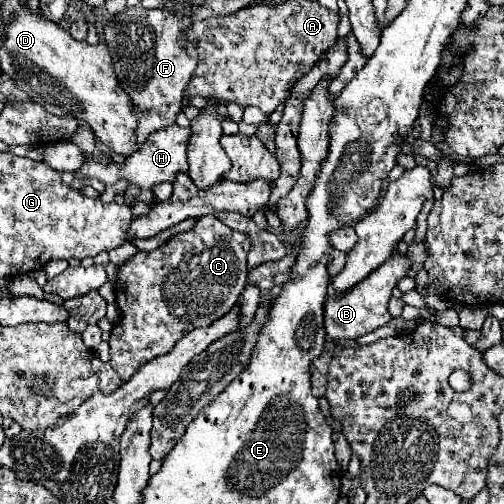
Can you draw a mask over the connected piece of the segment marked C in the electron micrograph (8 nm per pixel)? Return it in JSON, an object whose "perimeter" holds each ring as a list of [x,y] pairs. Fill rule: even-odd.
{"perimeter":[[[208,214],[206,218],[200,218],[192,230],[172,236],[168,242],[152,252],[138,252],[134,258],[118,268],[116,302],[122,310],[122,318],[114,324],[110,332],[110,364],[120,374],[122,382],[128,382],[130,376],[152,358],[168,354],[186,332],[198,326],[208,326],[230,312],[230,308],[238,302],[246,288],[248,248],[250,240],[246,234],[228,228],[222,220]]]}

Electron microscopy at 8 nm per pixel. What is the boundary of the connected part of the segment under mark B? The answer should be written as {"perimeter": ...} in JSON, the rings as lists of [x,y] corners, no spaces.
{"perimeter":[[[394,256],[386,260],[380,268],[376,268],[370,276],[366,276],[362,282],[358,282],[354,288],[348,288],[342,294],[328,294],[324,304],[324,328],[326,328],[326,340],[356,340],[384,324],[392,318],[388,312],[388,300],[392,296],[392,288],[400,278],[406,276],[410,268],[410,262],[406,256]]]}

